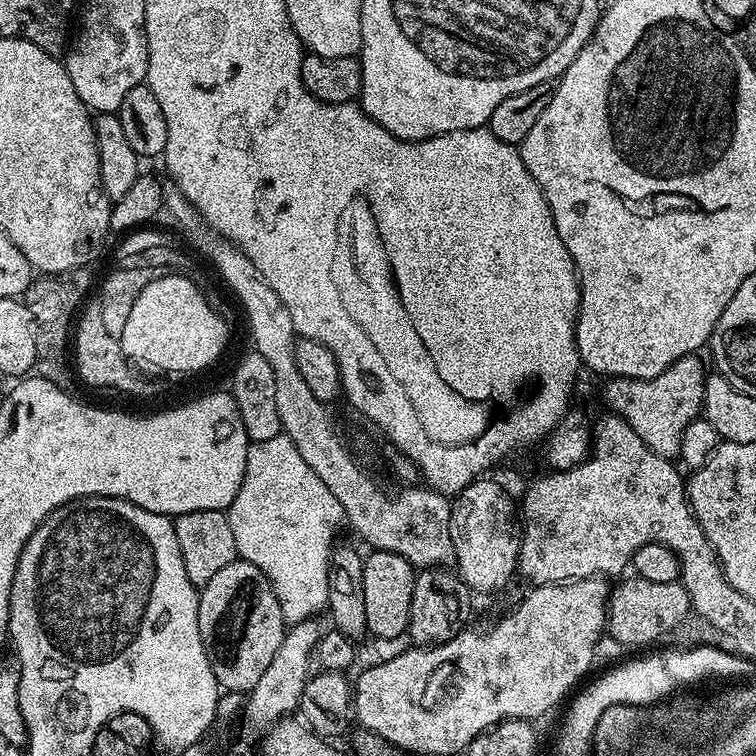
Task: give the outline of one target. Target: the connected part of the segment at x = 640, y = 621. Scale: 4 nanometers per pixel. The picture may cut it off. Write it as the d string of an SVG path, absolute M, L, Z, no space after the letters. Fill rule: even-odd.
M639 578L621 579L620 585L611 589L608 597L606 632L628 648L644 650L655 640L672 632L692 612L692 603L683 584L679 582L646 582ZM645 647L645 648L644 648Z

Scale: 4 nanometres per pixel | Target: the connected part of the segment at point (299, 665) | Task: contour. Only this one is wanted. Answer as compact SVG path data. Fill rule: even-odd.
M316 618L303 620L300 624L291 625L285 631L282 646L278 646L278 651L274 653L270 666L266 666L262 678L258 678L258 686L254 686L252 691L247 693L242 709L246 739L255 741L263 737L269 728L280 720L291 717L299 709L300 695L309 677L307 662L315 653L322 635L322 627L320 628L318 621L319 619Z

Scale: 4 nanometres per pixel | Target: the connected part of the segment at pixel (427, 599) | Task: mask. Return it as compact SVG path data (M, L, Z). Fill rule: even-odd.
M444 566L417 571L414 594L410 598L407 639L412 639L409 641L416 646L431 646L454 638L471 621L468 620L472 616L471 598L467 585L455 571Z

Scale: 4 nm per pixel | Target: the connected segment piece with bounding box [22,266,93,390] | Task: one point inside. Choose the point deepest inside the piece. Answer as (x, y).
(53, 298)

